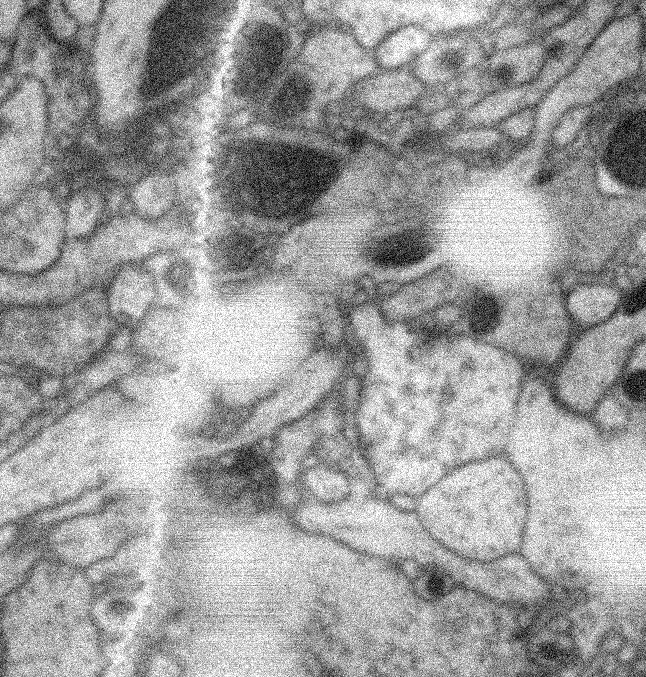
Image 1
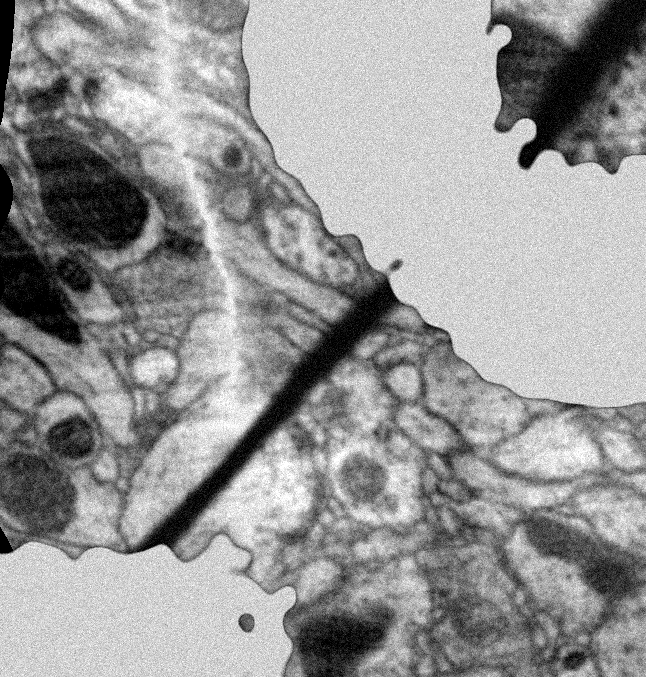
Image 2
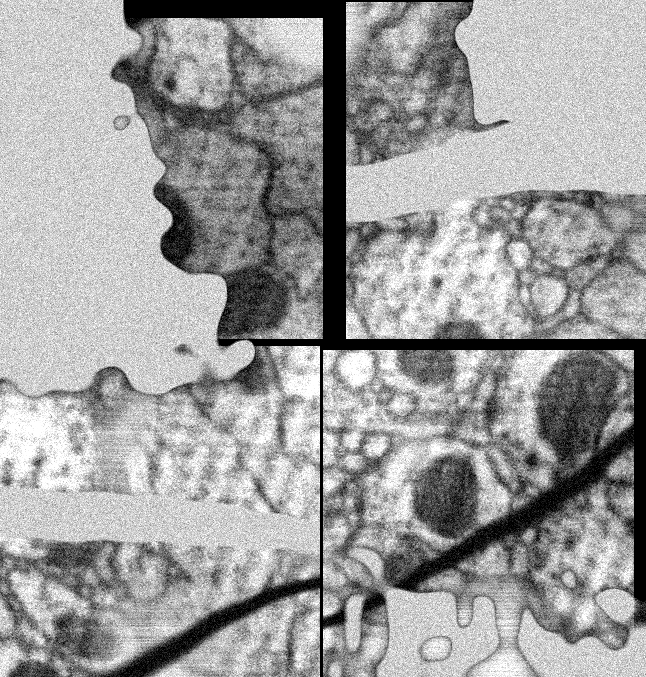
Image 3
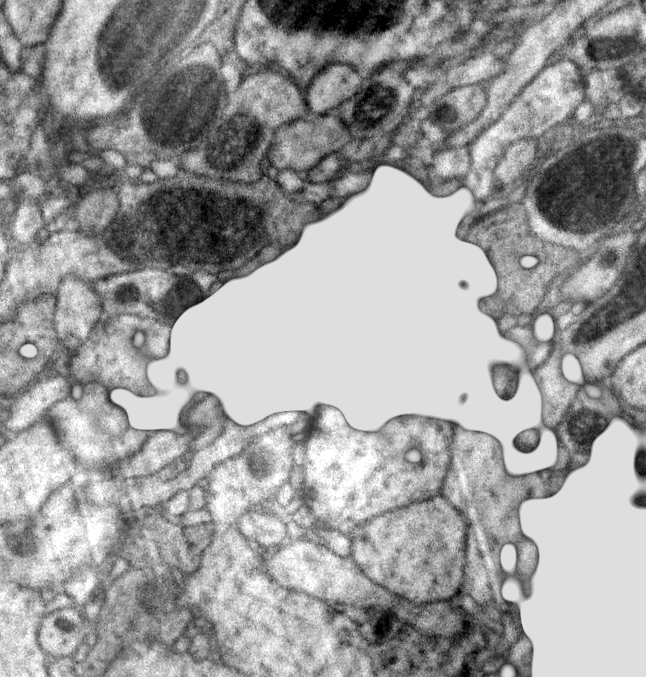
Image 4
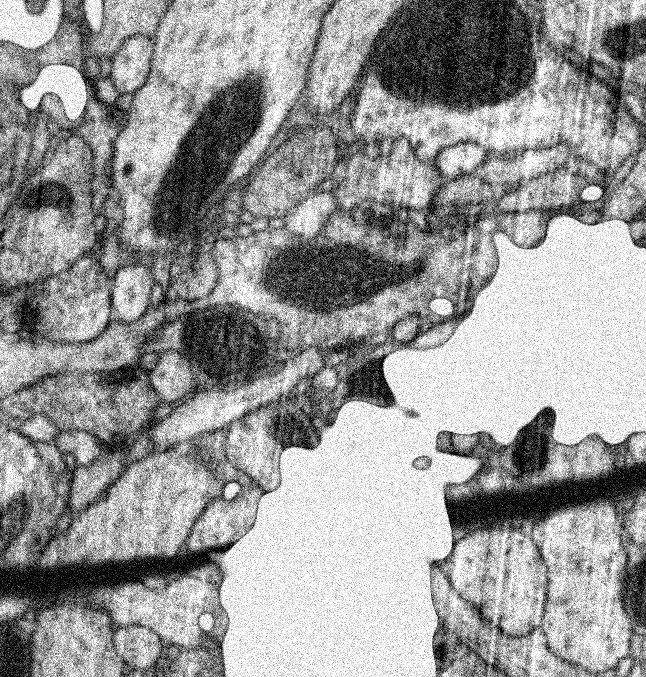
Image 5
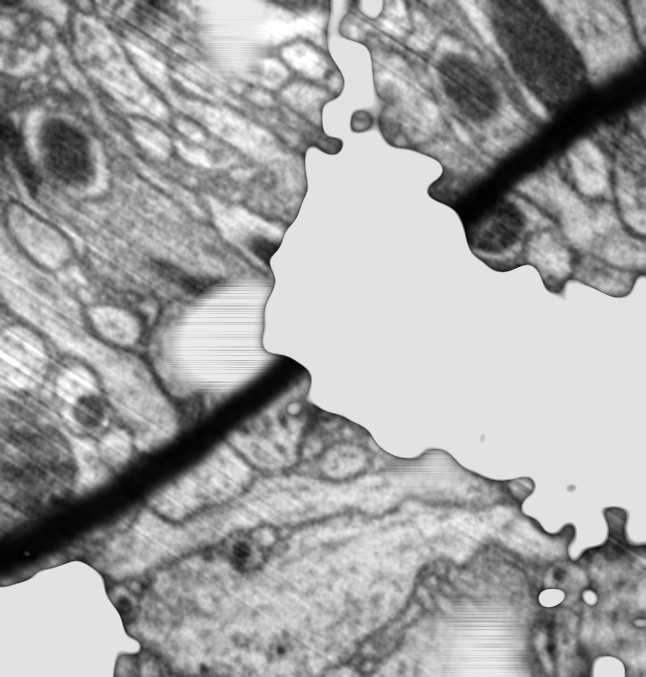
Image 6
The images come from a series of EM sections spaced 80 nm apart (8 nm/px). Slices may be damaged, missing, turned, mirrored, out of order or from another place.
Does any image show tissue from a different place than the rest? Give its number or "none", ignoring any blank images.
3

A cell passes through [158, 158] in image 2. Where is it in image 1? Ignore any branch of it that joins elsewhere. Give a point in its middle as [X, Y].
[567, 130]

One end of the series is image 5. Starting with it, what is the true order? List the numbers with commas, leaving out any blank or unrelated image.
5, 6, 1, 4, 2

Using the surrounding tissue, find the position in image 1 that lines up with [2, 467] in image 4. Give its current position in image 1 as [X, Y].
[56, 445]

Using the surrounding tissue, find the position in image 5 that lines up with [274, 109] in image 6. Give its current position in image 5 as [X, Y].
[487, 205]

